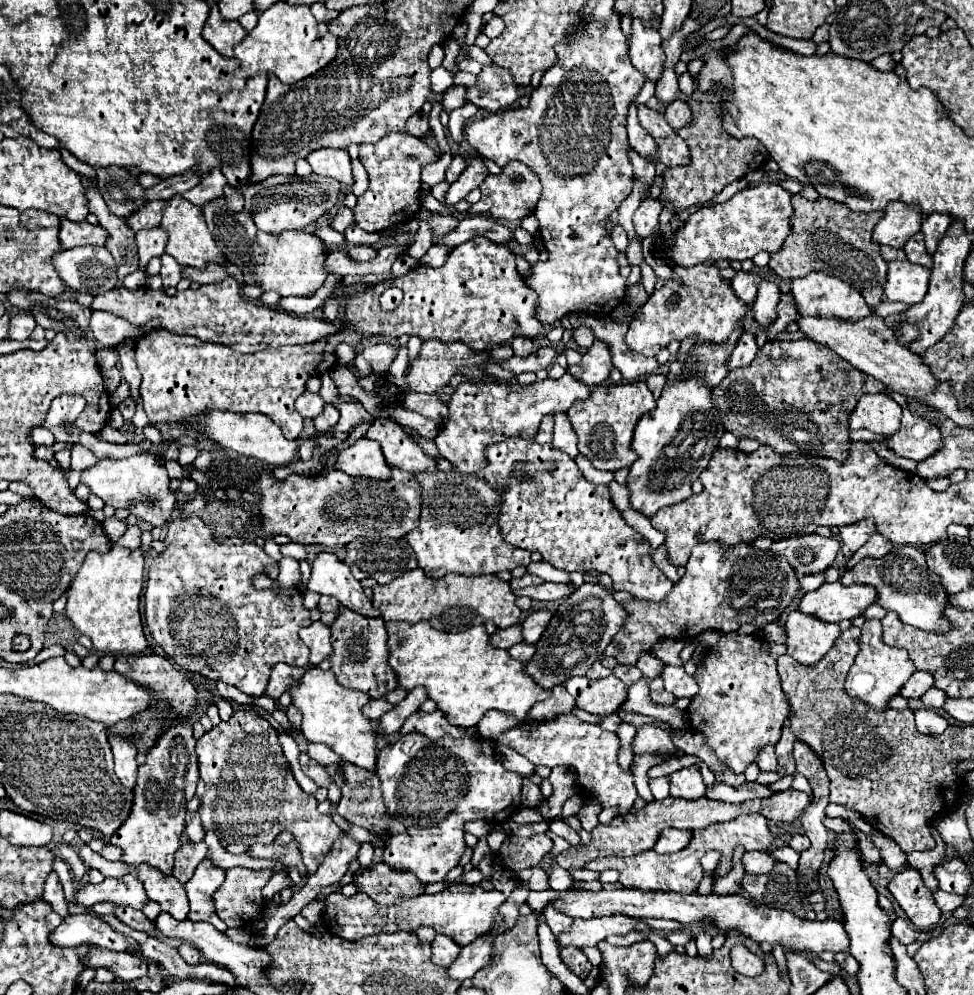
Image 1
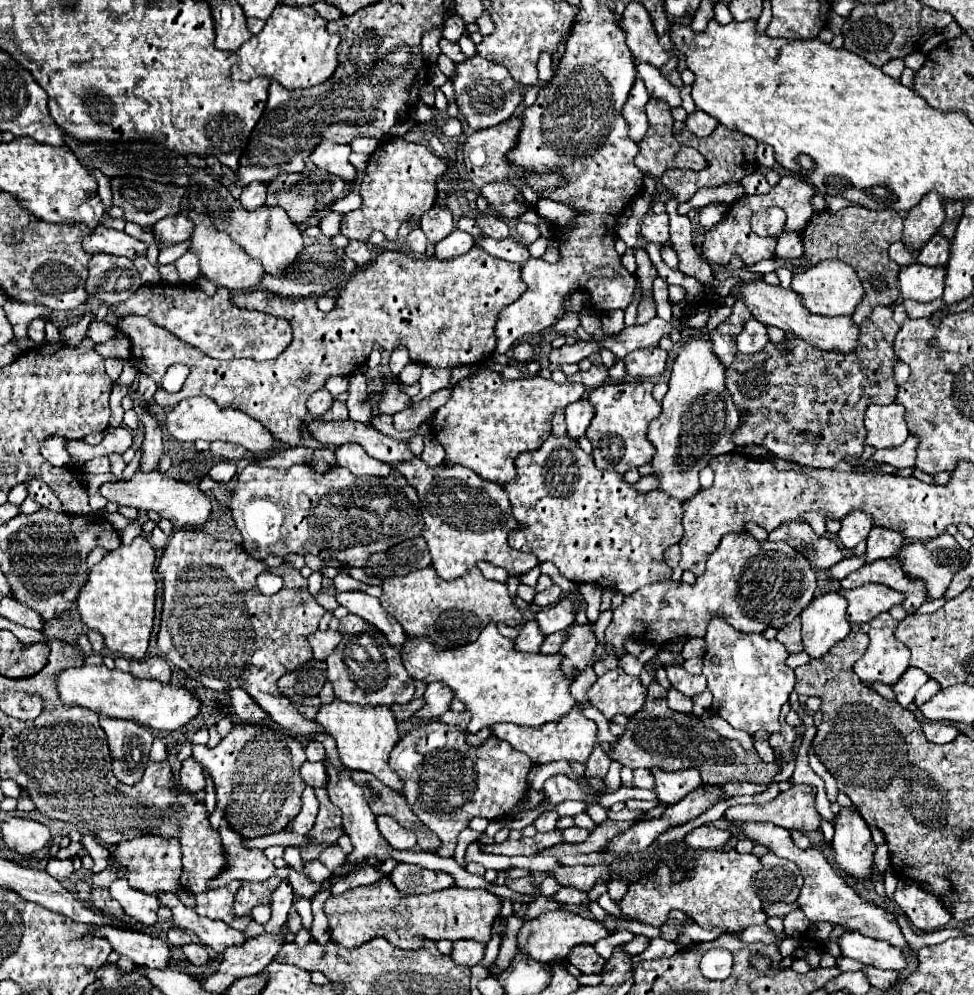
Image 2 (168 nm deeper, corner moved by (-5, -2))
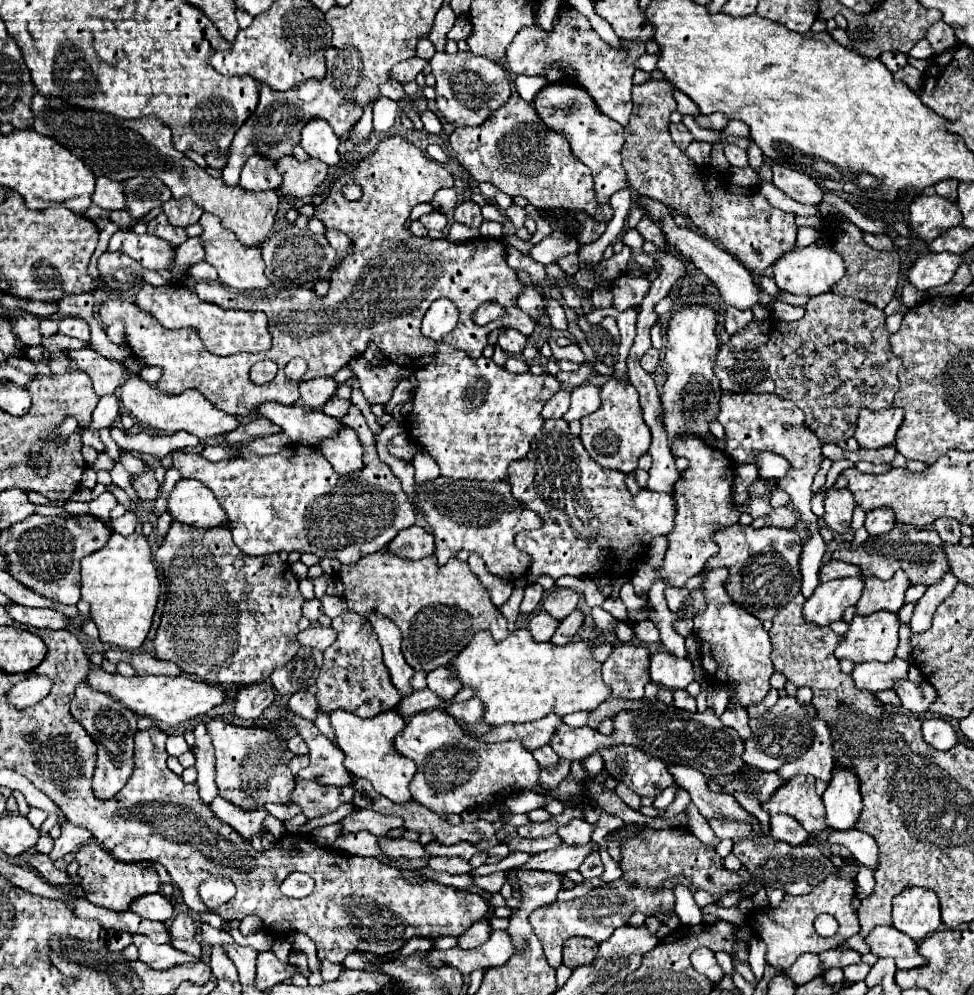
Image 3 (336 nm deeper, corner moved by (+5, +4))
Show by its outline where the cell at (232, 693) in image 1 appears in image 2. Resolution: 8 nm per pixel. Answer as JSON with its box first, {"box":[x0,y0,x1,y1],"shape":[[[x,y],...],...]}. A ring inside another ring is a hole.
{"box":[230,688,268,724],"shape":[[[236,688],[236,690],[230,690],[230,696],[232,696],[232,708],[236,712],[236,716],[246,722],[246,724],[262,724],[268,714],[246,694],[246,690],[242,688]]]}

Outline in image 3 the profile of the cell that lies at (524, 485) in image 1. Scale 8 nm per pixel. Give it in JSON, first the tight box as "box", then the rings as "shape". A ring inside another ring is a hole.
{"box":[508,418,676,582],"shape":[[[562,418],[546,420],[542,430],[532,440],[532,448],[528,456],[512,462],[508,468],[508,482],[514,500],[542,518],[542,526],[538,530],[520,532],[514,540],[518,550],[526,552],[532,558],[528,570],[530,572],[528,582],[534,582],[542,574],[548,574],[552,578],[560,578],[566,574],[594,578],[594,574],[598,572],[608,572],[608,574],[622,572],[624,576],[634,574],[636,564],[642,558],[646,558],[648,544],[654,538],[672,532],[676,504],[670,494],[652,492],[648,488],[640,488],[640,492],[632,496],[624,480],[626,476],[620,470],[606,470],[600,464],[596,464],[582,446],[580,438],[570,434],[568,424]]]}

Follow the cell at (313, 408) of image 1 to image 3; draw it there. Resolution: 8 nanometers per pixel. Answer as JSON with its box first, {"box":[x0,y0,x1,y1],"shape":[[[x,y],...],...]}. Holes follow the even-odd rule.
{"box":[300,378,338,408],"shape":[[[314,378],[308,382],[300,382],[300,396],[308,408],[320,408],[328,398],[334,396],[338,382],[334,378]]]}

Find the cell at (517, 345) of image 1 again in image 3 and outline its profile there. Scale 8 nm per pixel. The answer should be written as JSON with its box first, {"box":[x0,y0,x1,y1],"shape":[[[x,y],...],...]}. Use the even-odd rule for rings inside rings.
{"box":[498,330,526,356],"shape":[[[506,330],[498,336],[498,346],[508,354],[508,356],[520,356],[524,346],[526,346],[526,336],[518,330]]]}

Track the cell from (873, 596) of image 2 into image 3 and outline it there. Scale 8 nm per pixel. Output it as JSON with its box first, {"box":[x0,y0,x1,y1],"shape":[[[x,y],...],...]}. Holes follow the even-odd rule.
{"box":[856,572,908,616],"shape":[[[896,572],[890,580],[880,580],[876,576],[864,578],[864,590],[856,602],[856,614],[868,616],[878,610],[898,612],[904,604],[904,594],[908,590],[908,578],[904,572]]]}

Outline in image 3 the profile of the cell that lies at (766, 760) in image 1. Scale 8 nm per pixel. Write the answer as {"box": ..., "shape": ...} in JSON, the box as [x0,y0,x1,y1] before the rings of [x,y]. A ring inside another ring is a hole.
{"box":[720,708,752,740],"shape":[[[726,708],[726,712],[720,716],[720,720],[726,726],[734,728],[740,734],[742,740],[748,740],[748,736],[752,736],[752,730],[748,726],[748,712],[746,710],[742,710],[742,708],[736,708],[736,710],[734,708]]]}

